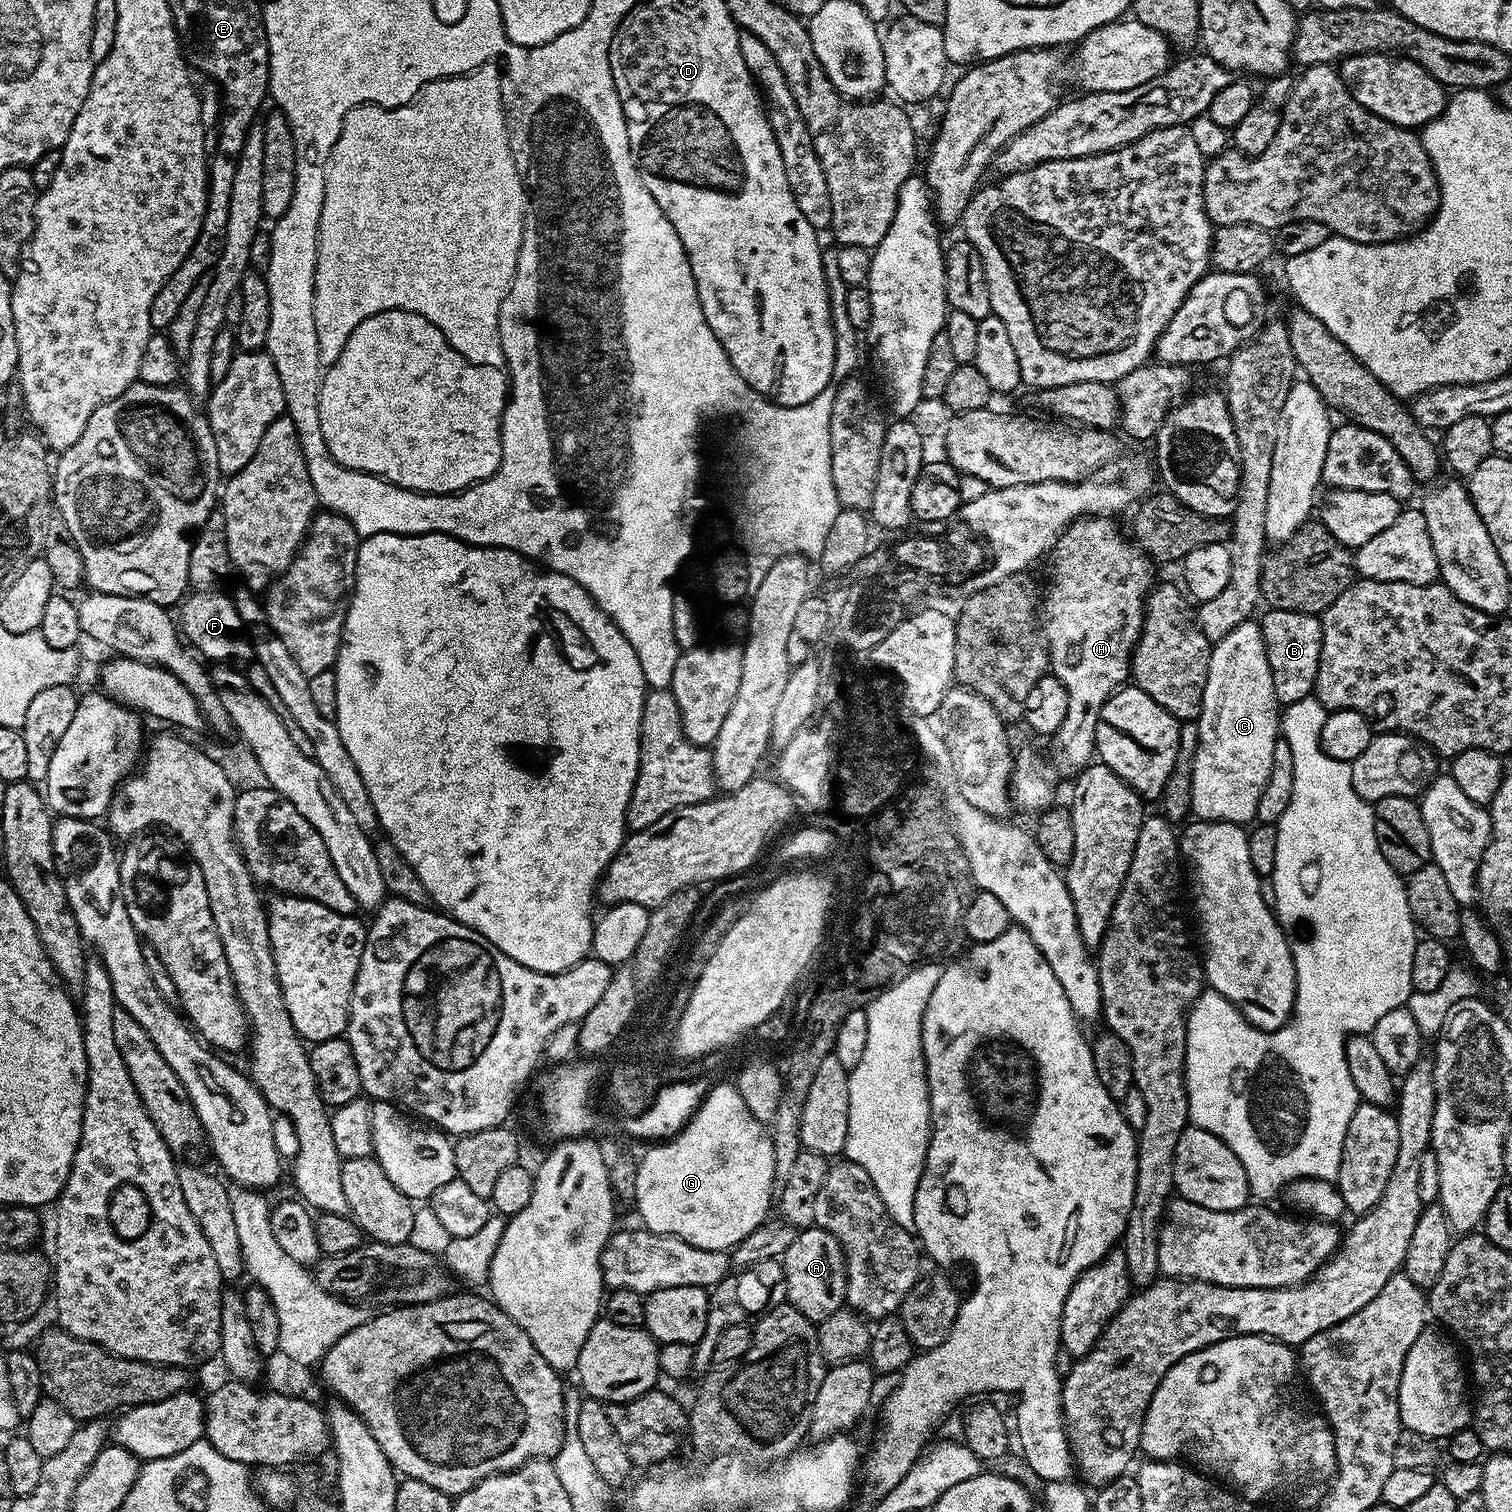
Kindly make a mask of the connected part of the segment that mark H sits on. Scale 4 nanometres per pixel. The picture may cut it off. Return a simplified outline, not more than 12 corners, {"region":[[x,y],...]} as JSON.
{"region":[[1111,516],[1050,549],[1042,639],[1068,713],[1052,768],[1096,756],[1154,561]]}

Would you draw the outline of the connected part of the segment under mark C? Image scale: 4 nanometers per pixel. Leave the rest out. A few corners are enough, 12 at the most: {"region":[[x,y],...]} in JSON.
{"region":[[1255,619],[1212,644],[1191,815],[1248,826],[1281,735]]}

